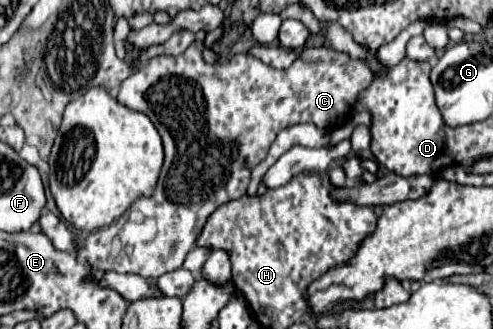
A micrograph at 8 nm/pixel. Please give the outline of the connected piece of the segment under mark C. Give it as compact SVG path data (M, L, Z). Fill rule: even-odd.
M195 41L177 57L153 57L119 87L119 103L129 109L139 109L157 127L165 147L165 163L153 197L137 199L109 227L91 233L79 245L77 255L87 259L97 271L135 273L145 279L157 279L163 273L179 269L209 215L223 203L243 197L253 167L267 157L269 145L281 129L297 123L313 123L319 129L333 129L353 111L359 91L365 91L373 81L373 71L365 59L355 59L329 47L313 45L301 49L299 59L287 69L273 69L249 53L237 53L221 65L209 65L203 61L201 49L203 43Z

